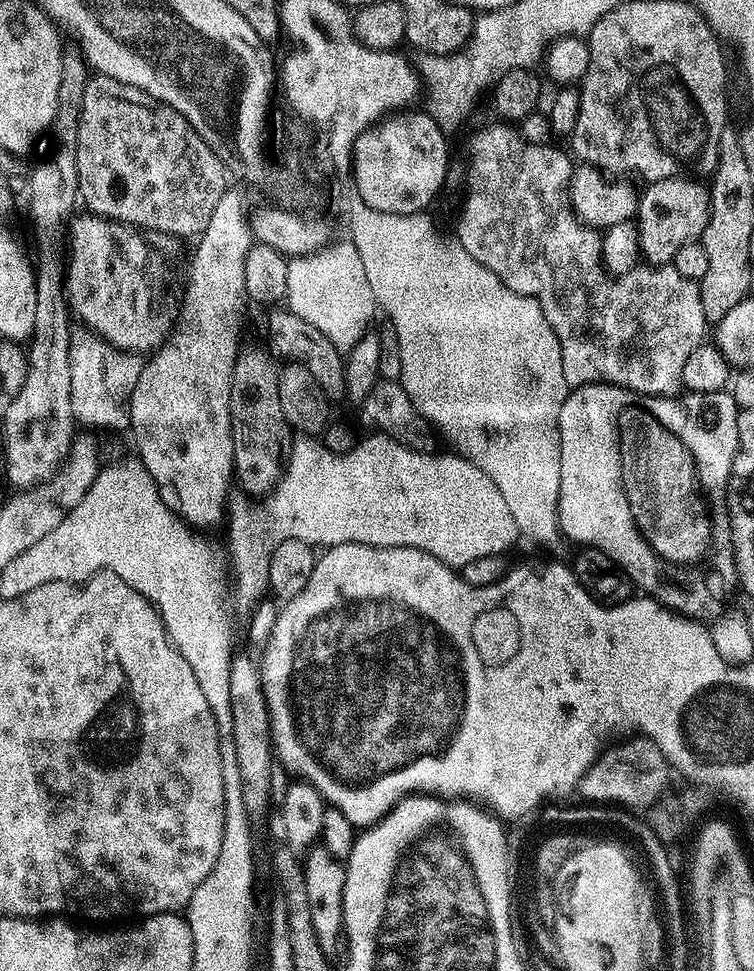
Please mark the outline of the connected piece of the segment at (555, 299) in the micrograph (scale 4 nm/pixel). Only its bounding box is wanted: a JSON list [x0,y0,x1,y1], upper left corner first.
[455,122,706,397]

